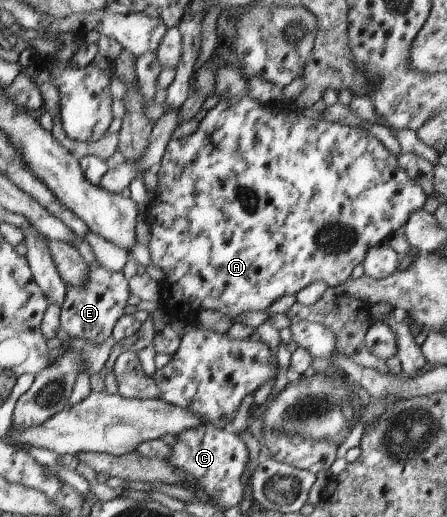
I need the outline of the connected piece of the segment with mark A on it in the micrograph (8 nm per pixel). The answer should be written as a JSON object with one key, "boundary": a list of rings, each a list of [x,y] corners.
{"boundary":[[[213,56],[213,94],[219,98],[217,104],[209,109],[199,121],[197,130],[191,135],[179,139],[169,139],[159,162],[157,187],[147,202],[147,216],[144,222],[149,224],[148,251],[151,264],[163,272],[161,290],[168,287],[180,308],[189,306],[189,310],[217,310],[225,316],[233,317],[243,312],[265,310],[281,296],[297,294],[301,288],[323,280],[328,287],[337,286],[349,278],[351,271],[359,265],[365,252],[373,246],[387,242],[399,226],[403,226],[411,212],[417,212],[426,199],[426,194],[413,177],[403,167],[400,155],[393,155],[383,144],[365,129],[328,122],[324,119],[310,119],[294,111],[294,102],[282,102],[278,105],[259,104],[247,94],[247,77],[242,68],[229,64],[217,64]]]}

